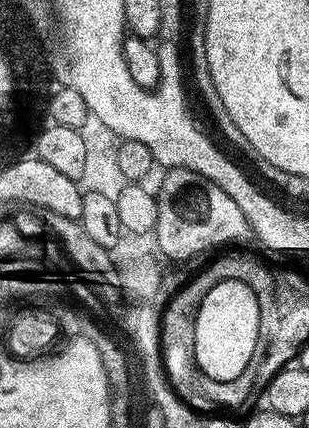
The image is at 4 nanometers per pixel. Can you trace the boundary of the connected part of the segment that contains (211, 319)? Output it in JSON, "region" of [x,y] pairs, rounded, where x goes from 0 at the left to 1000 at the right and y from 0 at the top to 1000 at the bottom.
{"region":[[[735,652],[728,659],[699,661],[683,682],[657,699],[657,710],[641,720],[641,745],[625,752],[631,776],[631,841],[644,860],[673,883],[699,893],[751,897],[780,871],[809,862],[825,804],[838,794],[838,720],[845,703],[796,659]]]}

